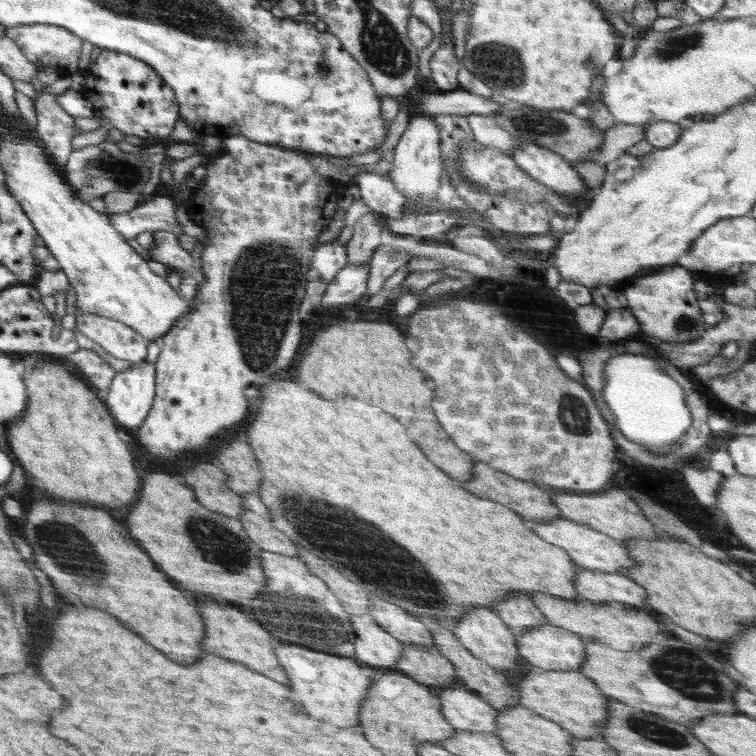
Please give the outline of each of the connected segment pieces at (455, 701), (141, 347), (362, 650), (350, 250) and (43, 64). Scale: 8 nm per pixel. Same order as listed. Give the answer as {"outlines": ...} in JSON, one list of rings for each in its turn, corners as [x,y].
{"outlines":[[[[464,684],[444,686],[435,693],[442,705],[442,715],[454,728],[492,734],[498,730],[498,711]]],[[[80,314],[75,322],[76,331],[83,341],[97,342],[116,359],[134,364],[146,359],[149,340],[124,322],[96,314]]],[[[350,615],[354,627],[354,658],[362,664],[384,670],[398,670],[398,662],[404,653],[404,643],[388,634],[368,615]]],[[[374,211],[361,217],[361,223],[354,227],[354,234],[346,243],[347,264],[366,264],[372,258],[374,250],[381,246],[380,217],[381,215]]],[[[52,24],[17,25],[8,27],[5,35],[20,47],[22,54],[34,63],[38,70],[40,68],[54,68],[60,76],[70,77],[74,71],[79,69],[78,60],[82,56],[84,40],[66,28]]]]}

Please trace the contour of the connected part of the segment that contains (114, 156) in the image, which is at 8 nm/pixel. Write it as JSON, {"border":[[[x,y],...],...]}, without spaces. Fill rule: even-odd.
{"border":[[[105,140],[96,145],[88,145],[73,150],[69,160],[63,167],[64,180],[68,186],[76,190],[76,196],[82,202],[90,202],[94,198],[101,198],[108,192],[140,193],[146,182],[150,180],[150,169],[146,161],[141,160],[138,154],[120,150],[114,142]]]}

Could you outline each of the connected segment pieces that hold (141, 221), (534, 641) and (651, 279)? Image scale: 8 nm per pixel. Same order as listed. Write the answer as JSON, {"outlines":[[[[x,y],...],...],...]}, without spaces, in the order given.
{"outlines":[[[[158,195],[142,201],[134,210],[109,215],[110,224],[125,239],[135,238],[140,232],[164,230],[174,236],[182,236],[184,230],[178,223],[176,208],[178,203],[173,197]]],[[[548,623],[542,626],[534,626],[522,636],[516,636],[516,647],[533,668],[543,670],[556,670],[556,672],[570,672],[580,670],[580,666],[586,660],[586,645],[584,640],[576,633],[568,632],[558,626]]],[[[676,264],[664,266],[664,270],[632,282],[624,290],[624,296],[628,298],[628,309],[639,322],[640,334],[648,334],[654,340],[668,344],[688,344],[702,338],[708,325],[702,319],[702,310],[693,289],[694,281],[694,272]]]]}

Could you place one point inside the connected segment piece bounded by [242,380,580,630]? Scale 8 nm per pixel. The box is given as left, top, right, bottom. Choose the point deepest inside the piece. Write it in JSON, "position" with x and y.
{"position":[441,551]}

